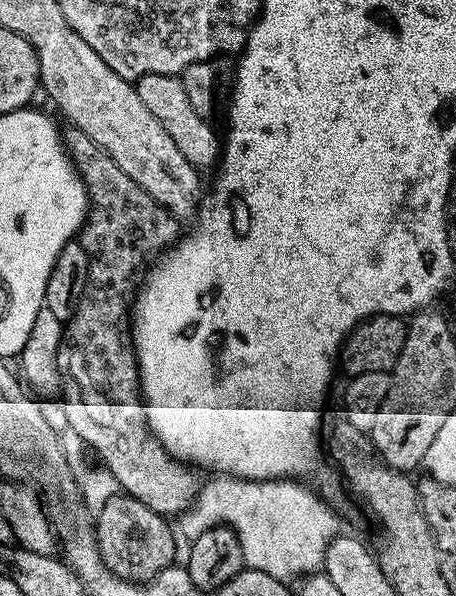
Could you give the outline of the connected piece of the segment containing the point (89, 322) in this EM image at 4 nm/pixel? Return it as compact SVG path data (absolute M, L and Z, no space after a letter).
M73 126L67 129L64 132L66 151L70 153L78 177L86 183L88 211L80 229L80 243L90 261L84 294L76 306L76 314L65 321L58 351L58 372L62 375L60 396L68 414L66 426L98 452L101 465L115 476L119 489L125 495L144 502L144 506L148 506L148 510L156 510L156 514L178 518L193 507L204 480L198 477L201 475L193 467L168 454L146 420L146 406L140 395L138 360L134 357L132 301L136 295L136 277L151 263L152 258L179 239L180 224L167 208L161 208L148 193L140 190L140 186L136 186L136 182L132 182L132 178L128 178L128 174L124 174L112 158L108 158L104 149L94 145L88 134Z

